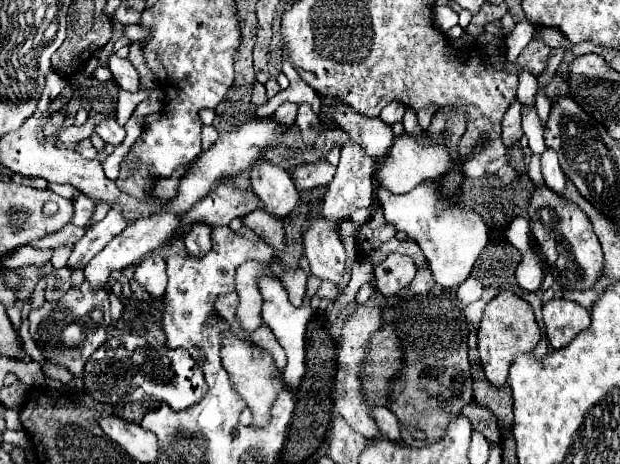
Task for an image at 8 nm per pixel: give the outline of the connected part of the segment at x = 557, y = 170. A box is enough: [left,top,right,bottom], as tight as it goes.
[541,148,567,194]

